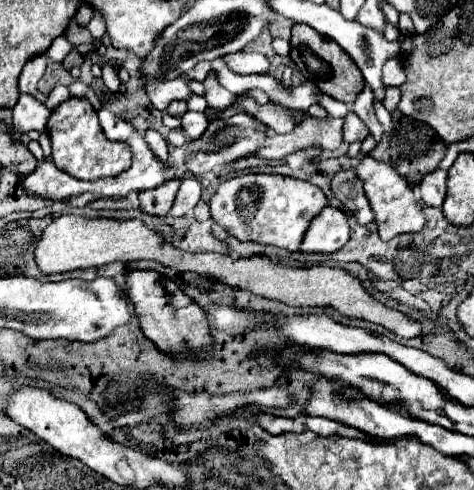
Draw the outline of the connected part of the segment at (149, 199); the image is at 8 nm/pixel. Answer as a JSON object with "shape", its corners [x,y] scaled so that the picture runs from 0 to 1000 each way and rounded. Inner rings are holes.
{"shape":[[[352,367],[352,371],[344,371],[340,380],[331,380],[323,388],[289,392],[293,412],[297,412],[297,429],[306,437],[348,441],[361,424],[361,412],[369,408],[373,388],[378,388],[378,367]]]}

